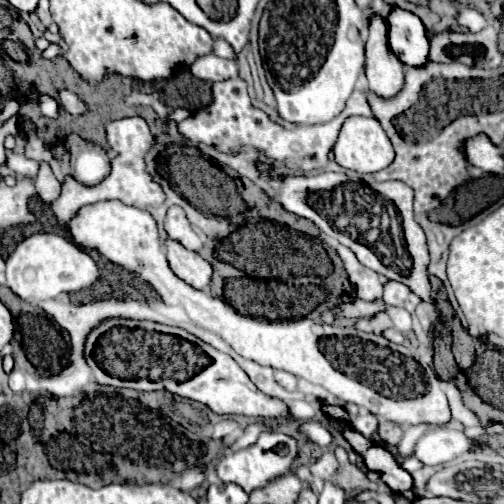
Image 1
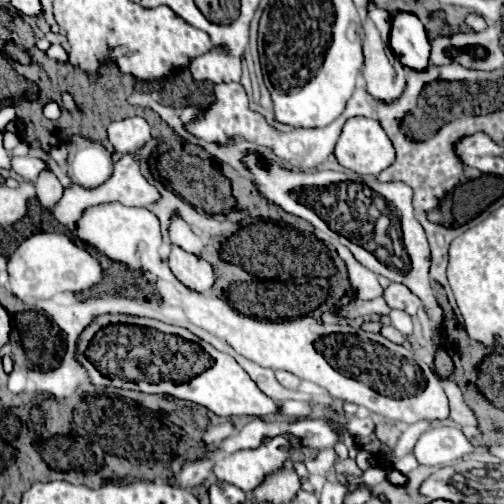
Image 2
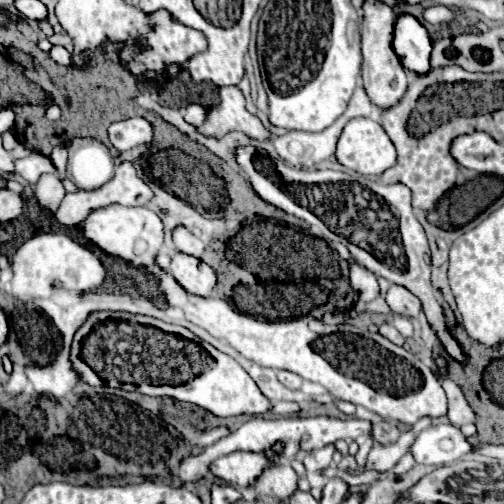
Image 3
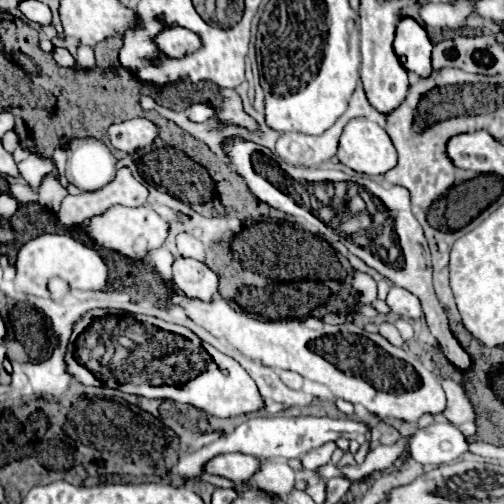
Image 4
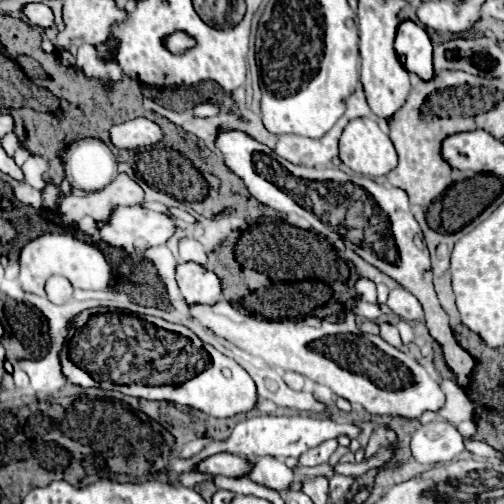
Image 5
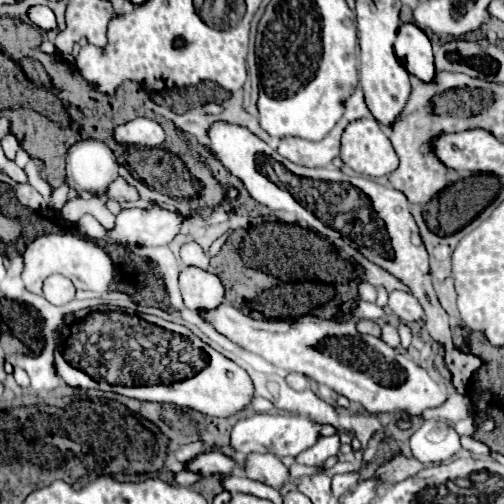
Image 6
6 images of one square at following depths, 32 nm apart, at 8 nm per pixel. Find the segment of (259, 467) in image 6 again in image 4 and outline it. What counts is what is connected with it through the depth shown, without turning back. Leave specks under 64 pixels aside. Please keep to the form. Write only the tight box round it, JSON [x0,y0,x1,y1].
[250,460,296,498]

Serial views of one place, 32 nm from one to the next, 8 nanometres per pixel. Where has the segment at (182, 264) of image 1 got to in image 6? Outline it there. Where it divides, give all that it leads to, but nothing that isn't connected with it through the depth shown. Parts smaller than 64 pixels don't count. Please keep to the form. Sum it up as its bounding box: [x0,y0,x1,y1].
[178,266,224,310]

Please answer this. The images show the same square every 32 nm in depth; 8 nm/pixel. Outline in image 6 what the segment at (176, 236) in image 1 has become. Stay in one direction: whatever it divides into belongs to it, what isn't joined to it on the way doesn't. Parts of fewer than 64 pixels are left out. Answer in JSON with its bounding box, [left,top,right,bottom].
[180,242,208,268]

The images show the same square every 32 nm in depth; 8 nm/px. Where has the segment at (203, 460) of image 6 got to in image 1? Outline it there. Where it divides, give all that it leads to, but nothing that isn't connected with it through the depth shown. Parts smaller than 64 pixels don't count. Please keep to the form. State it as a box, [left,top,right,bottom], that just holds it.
[218,432,298,492]

